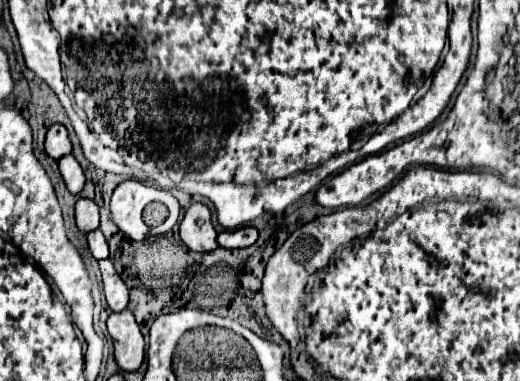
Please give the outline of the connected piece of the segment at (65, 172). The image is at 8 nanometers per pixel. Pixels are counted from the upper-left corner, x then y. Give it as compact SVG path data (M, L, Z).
M67 154L59 160L59 172L67 184L67 190L71 194L79 194L81 188L85 186L85 174L83 174L79 162L73 158L73 154Z

